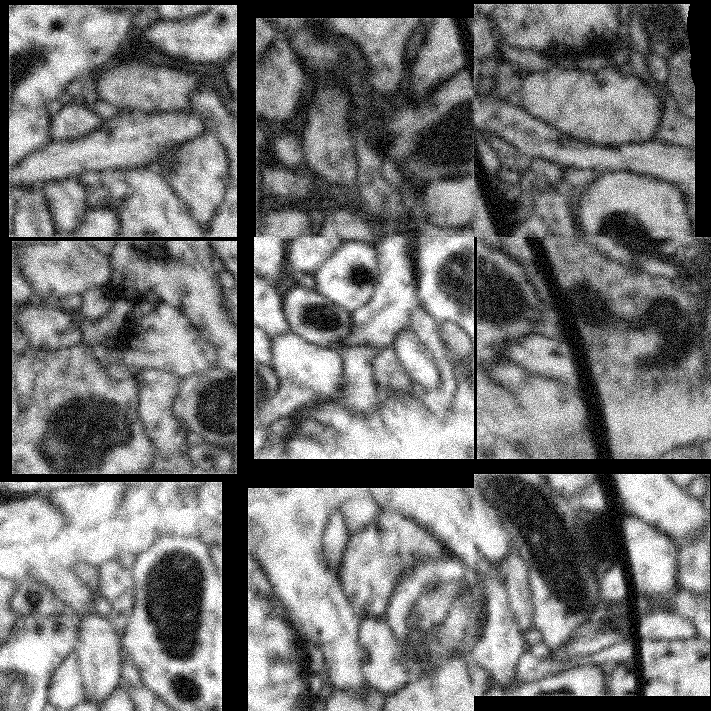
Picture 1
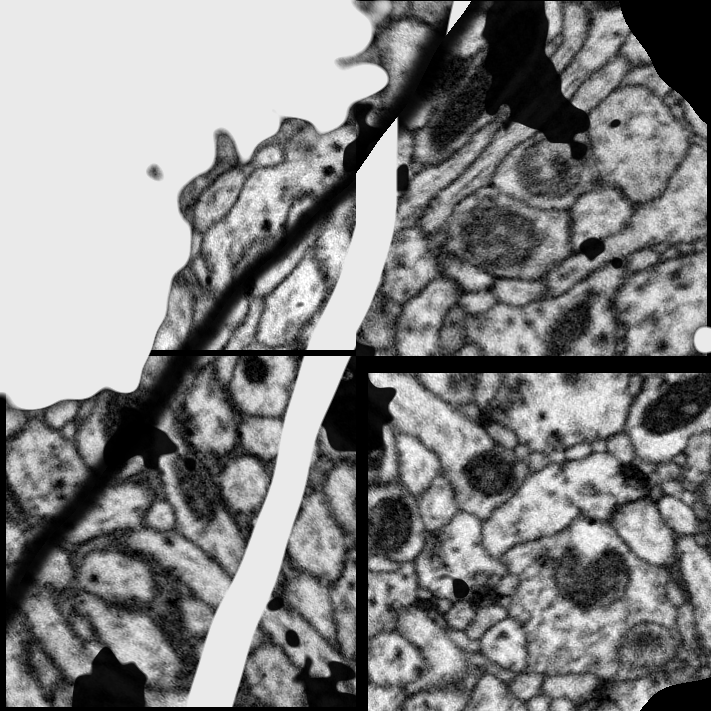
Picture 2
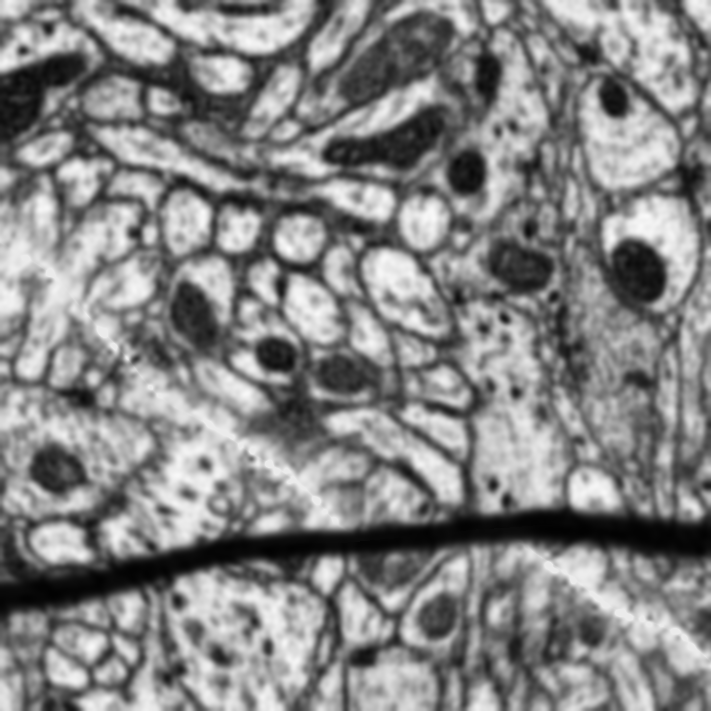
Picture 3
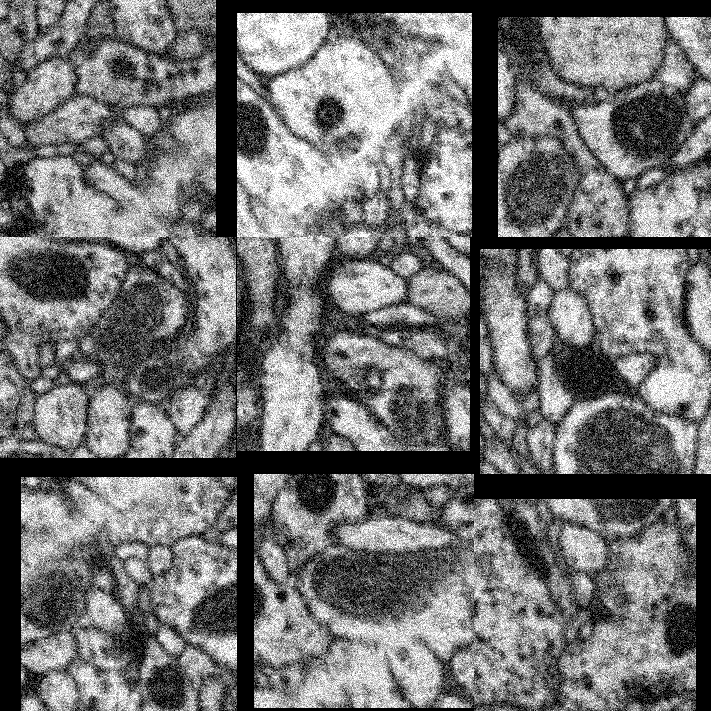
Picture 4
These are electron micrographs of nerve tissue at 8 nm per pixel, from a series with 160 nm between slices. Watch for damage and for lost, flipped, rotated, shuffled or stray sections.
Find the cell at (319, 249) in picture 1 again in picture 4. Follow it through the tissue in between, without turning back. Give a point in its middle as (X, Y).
(471, 668)

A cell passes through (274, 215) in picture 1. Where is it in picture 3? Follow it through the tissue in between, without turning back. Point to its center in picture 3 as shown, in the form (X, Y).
(238, 228)

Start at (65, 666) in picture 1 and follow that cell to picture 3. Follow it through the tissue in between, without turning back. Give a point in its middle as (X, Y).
(83, 643)

